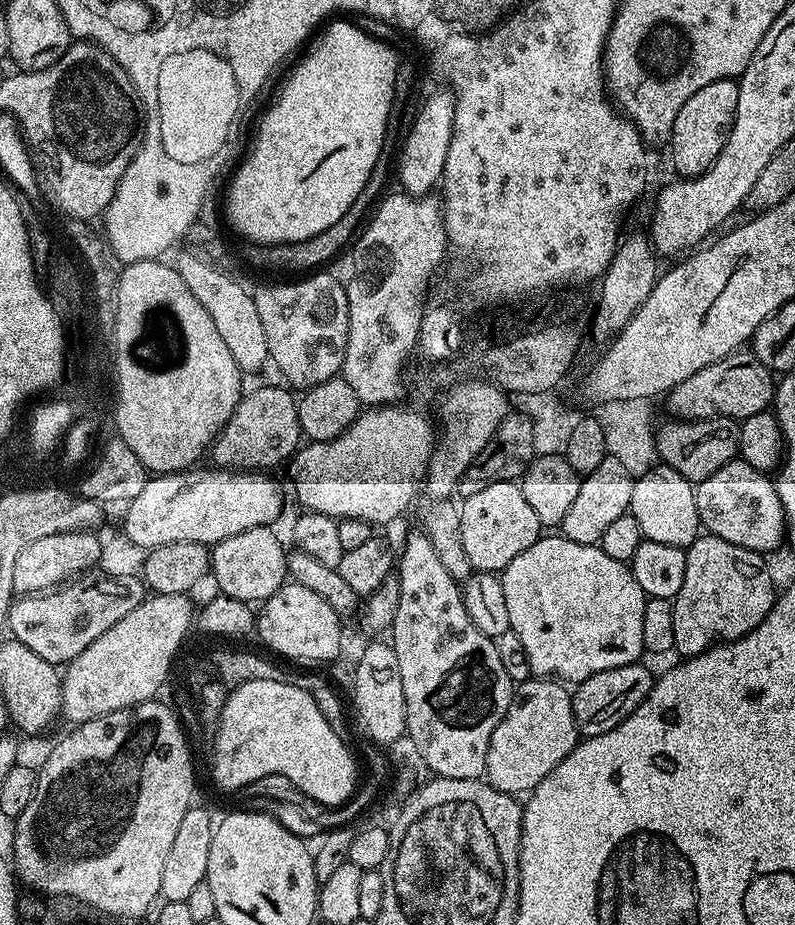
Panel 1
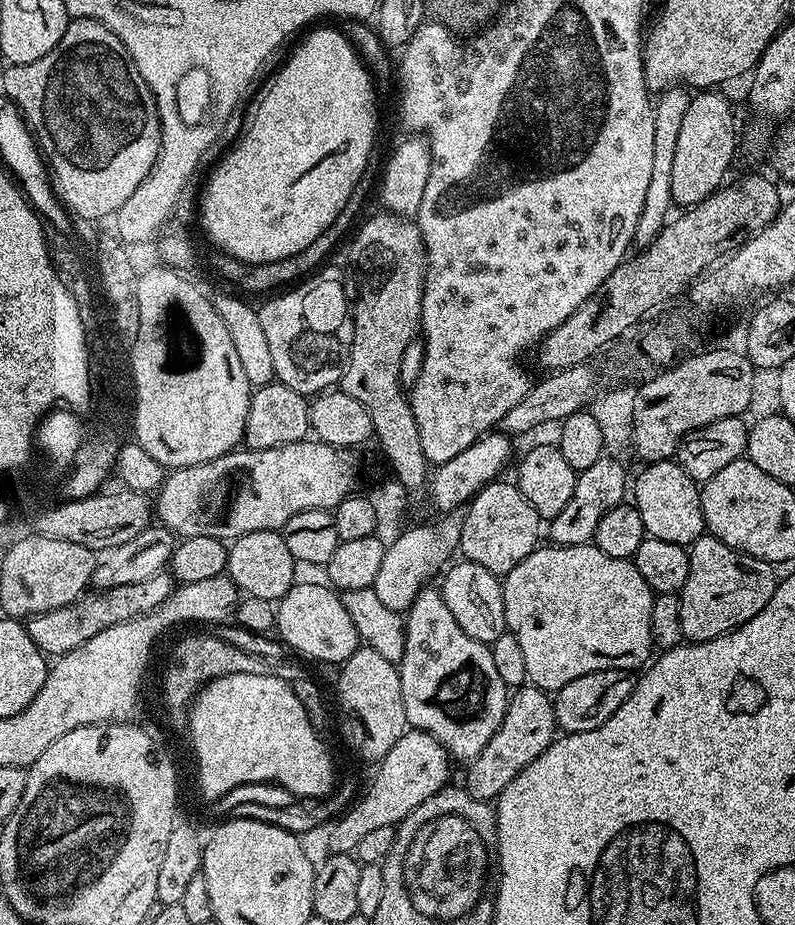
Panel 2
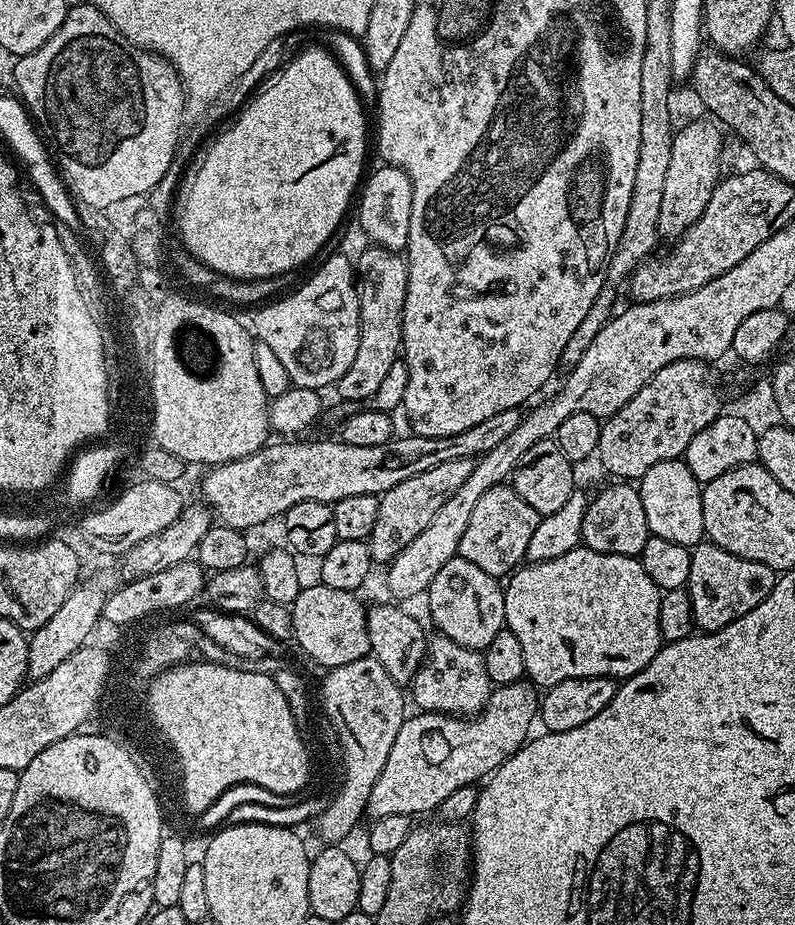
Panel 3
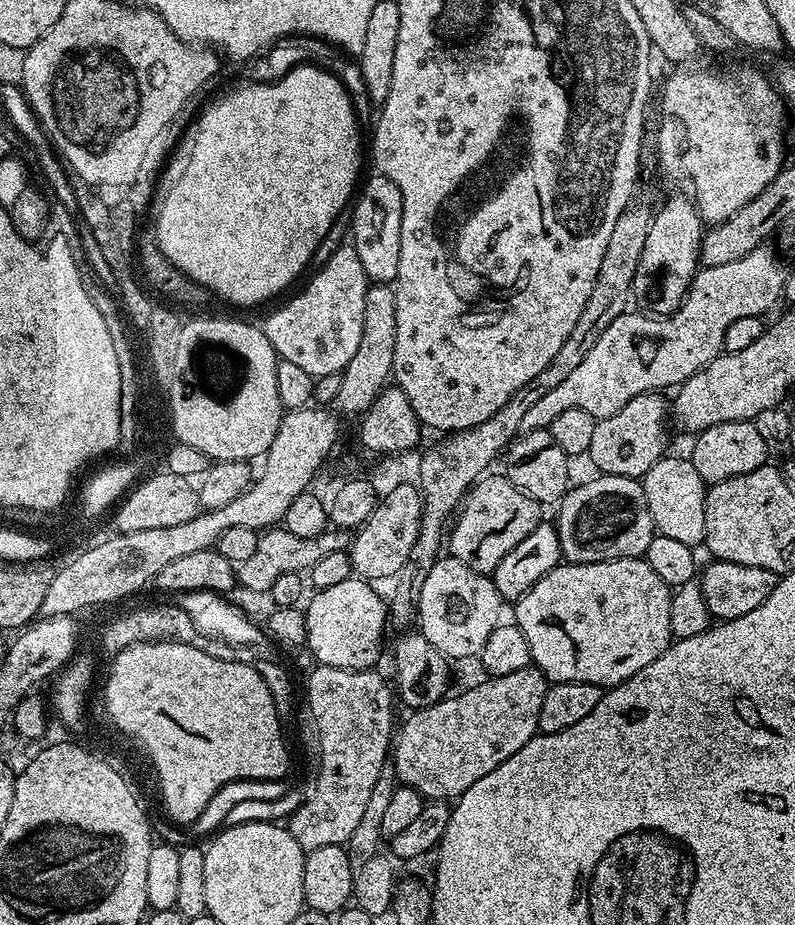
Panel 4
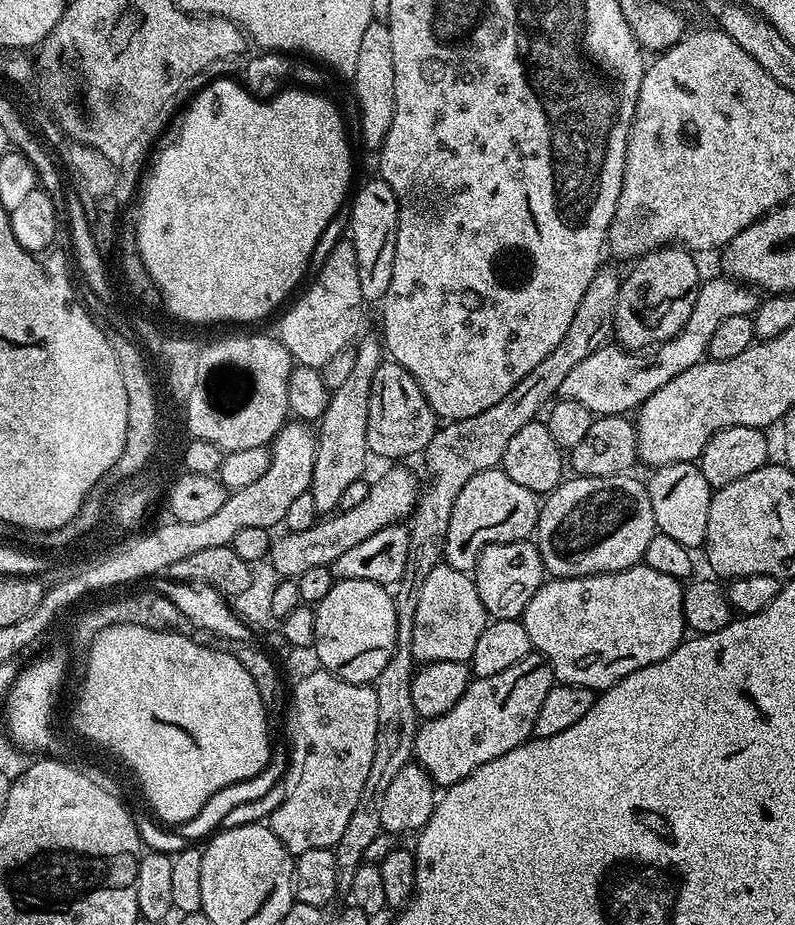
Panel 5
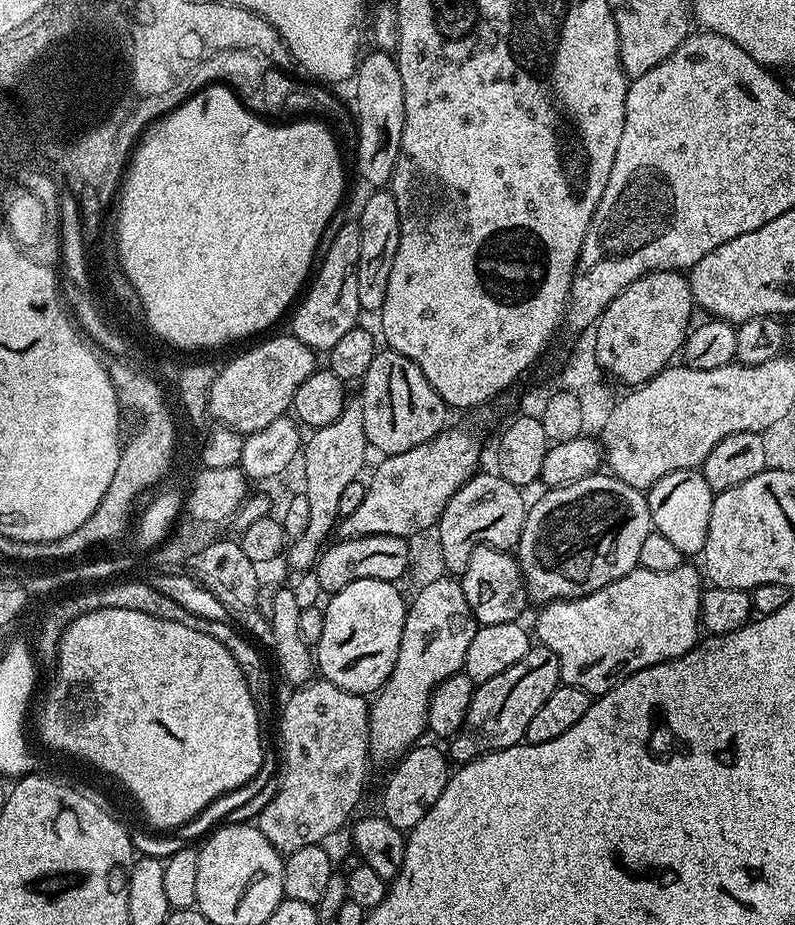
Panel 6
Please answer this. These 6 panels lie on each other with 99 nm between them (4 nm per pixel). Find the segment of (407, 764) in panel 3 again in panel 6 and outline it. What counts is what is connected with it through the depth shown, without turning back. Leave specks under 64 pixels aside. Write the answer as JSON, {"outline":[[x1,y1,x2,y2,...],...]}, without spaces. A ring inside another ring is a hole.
{"outline":[[534,646,528,651,526,658,522,658,522,662,514,662,510,670,477,687,464,727,451,737,451,759,467,762,483,753,497,752,521,743,526,734,526,726,530,726,530,718,534,718,534,713,546,703,546,698,550,698,550,694,554,694,561,683,558,654,546,647]]}

